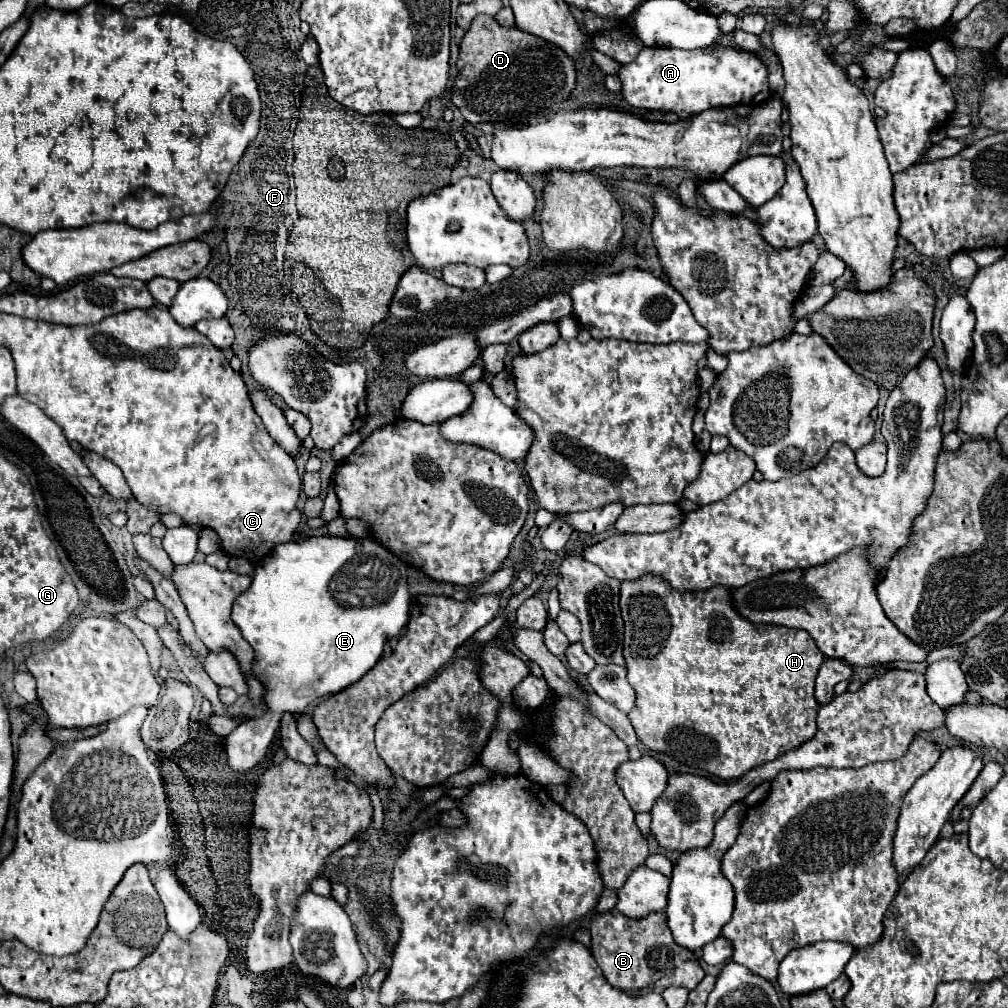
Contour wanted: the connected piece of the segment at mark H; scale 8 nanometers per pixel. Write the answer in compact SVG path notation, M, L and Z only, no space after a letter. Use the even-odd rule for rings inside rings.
M645 576L637 582L620 583L619 606L623 622L625 622L625 642L623 642L623 656L627 662L627 680L633 686L637 700L633 710L627 714L629 722L635 728L637 738L643 742L653 752L663 752L671 758L675 758L681 764L705 770L725 782L737 780L749 770L763 766L781 754L795 750L809 738L813 738L817 726L815 726L815 716L819 710L819 704L813 698L813 688L815 688L815 678L819 672L819 666L823 662L821 650L813 644L813 638L805 630L795 630L795 628L785 628L785 626L767 626L767 624L753 624L745 618L741 618L729 600L729 588L725 586L713 586L711 590L705 592L677 592L673 586L669 586L665 580L657 576Z

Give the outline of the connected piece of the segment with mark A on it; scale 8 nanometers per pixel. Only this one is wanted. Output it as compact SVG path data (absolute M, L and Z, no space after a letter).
M709 46L697 50L643 48L639 56L623 64L617 72L623 100L633 108L675 112L679 118L691 118L709 108L761 104L769 98L765 64L751 52Z

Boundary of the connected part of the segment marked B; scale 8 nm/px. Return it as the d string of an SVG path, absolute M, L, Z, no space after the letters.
M613 908L603 914L593 914L589 930L593 958L597 960L605 978L625 992L643 988L663 990L669 986L683 986L687 990L693 990L705 976L695 956L673 940L665 912L653 912L645 918L635 920L623 916Z

